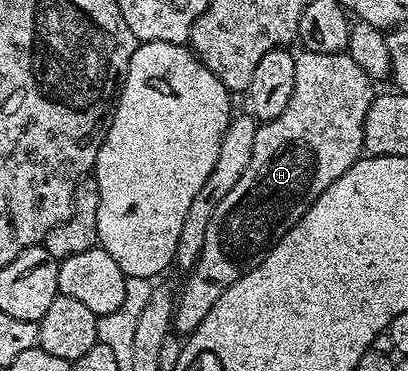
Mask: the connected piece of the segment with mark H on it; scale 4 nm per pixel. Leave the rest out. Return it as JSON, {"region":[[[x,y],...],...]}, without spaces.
{"region":[[[302,51],[294,62],[296,87],[292,87],[288,107],[276,119],[259,124],[248,171],[240,175],[240,183],[212,211],[208,235],[204,235],[204,251],[200,251],[200,259],[185,276],[182,297],[180,293],[174,306],[175,334],[194,333],[204,323],[204,315],[216,307],[216,299],[247,269],[259,265],[266,252],[305,215],[320,194],[363,156],[366,116],[376,96],[370,77],[347,52]]]}

